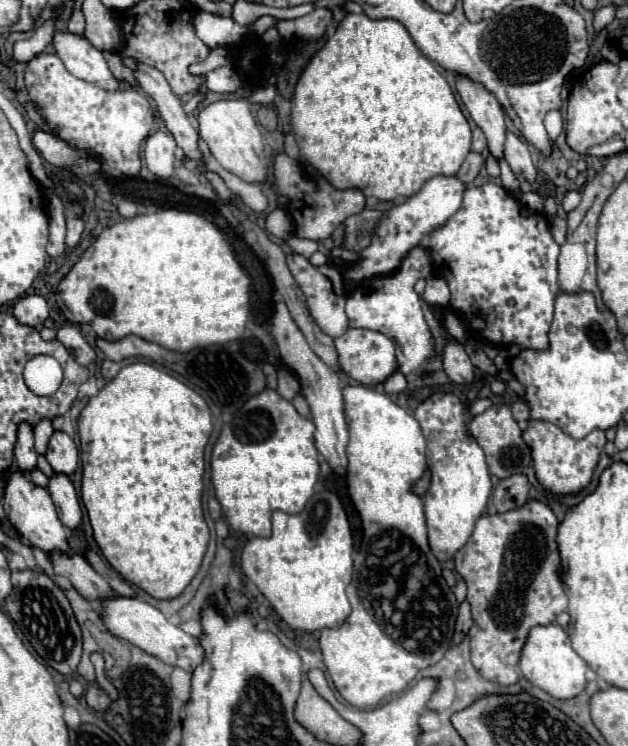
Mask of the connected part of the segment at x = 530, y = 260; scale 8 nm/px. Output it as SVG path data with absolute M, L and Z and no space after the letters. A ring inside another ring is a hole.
M486 183L486 185L470 185L466 187L464 191L464 201L462 201L462 207L448 219L446 225L442 225L438 231L434 231L434 235L428 237L428 251L430 251L430 257L432 257L432 269L434 269L434 275L446 279L448 287L450 287L450 307L454 311L460 311L460 317L462 319L468 319L464 321L464 325L474 333L474 335L480 335L480 339L484 339L486 343L494 345L494 347L506 347L506 345L518 345L520 349L548 349L548 329L550 329L550 323L552 323L552 315L554 315L554 299L558 295L558 271L556 271L556 261L558 261L558 255L560 255L560 245L554 241L552 233L550 233L550 223L544 215L540 213L530 213L510 191L506 191L504 187L500 185L494 185L494 183Z

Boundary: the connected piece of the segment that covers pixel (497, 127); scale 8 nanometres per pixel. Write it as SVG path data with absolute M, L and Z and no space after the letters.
M458 77L456 89L470 117L484 131L488 139L490 155L496 161L500 161L504 157L504 141L508 133L506 115L504 115L502 105L496 101L496 97L488 89L484 89L480 83L472 83L466 77Z

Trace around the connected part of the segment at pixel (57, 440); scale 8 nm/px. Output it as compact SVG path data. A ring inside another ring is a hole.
M56 431L48 443L46 459L52 465L54 473L72 475L78 467L78 449L76 449L72 437L68 437L62 431Z

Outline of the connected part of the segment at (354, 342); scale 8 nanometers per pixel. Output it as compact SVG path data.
M350 327L344 335L334 339L334 345L336 345L336 351L338 351L340 369L346 371L346 375L350 375L354 381L358 381L362 385L384 383L396 371L396 353L394 353L396 349L394 349L394 343L386 335L382 335L378 331Z

